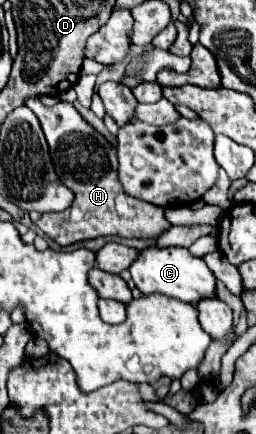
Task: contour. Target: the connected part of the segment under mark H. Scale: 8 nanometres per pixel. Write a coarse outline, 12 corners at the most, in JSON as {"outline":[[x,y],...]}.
{"outline":[[70,102],[24,104],[74,202],[36,226],[58,246],[152,238],[164,210],[118,182],[116,148]]}

